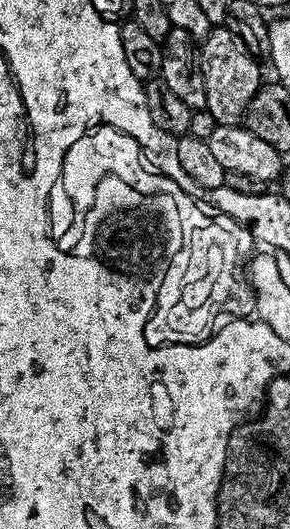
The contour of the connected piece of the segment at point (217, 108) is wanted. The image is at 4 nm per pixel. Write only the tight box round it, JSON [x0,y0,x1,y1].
[200,27,264,125]

